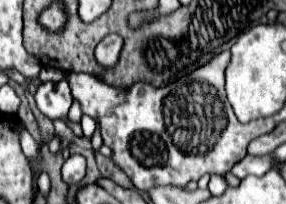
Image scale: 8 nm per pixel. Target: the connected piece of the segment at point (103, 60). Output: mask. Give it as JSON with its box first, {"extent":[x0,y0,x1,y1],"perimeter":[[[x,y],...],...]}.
{"extent":[95,34,123,68],"perimeter":[[[119,34],[105,36],[95,48],[95,60],[103,68],[115,68],[123,50],[123,38]]]}

